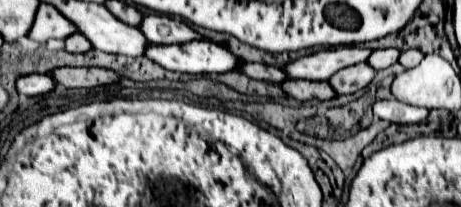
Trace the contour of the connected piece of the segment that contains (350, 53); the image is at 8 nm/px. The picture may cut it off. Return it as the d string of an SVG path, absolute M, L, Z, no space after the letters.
M337 47L337 49L323 49L319 53L301 57L285 67L291 79L309 79L309 81L327 81L339 69L357 65L369 59L373 51L363 47Z

